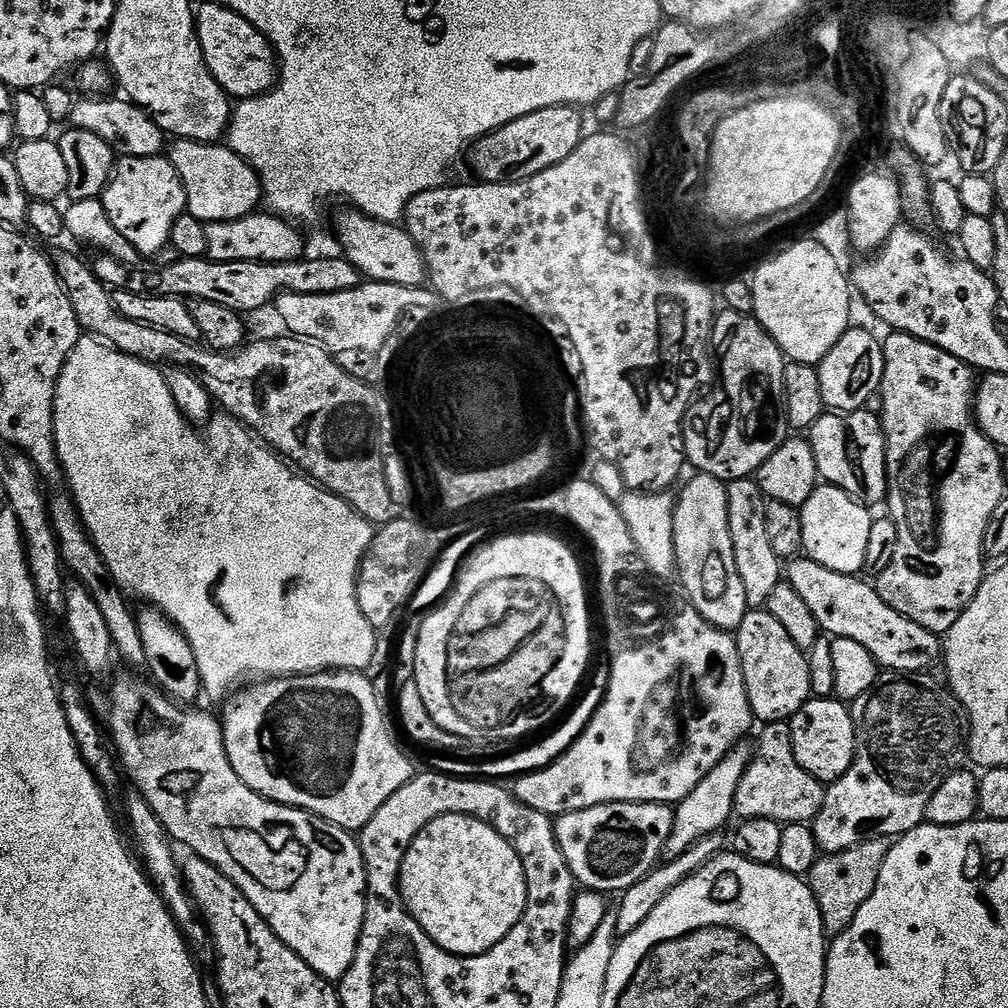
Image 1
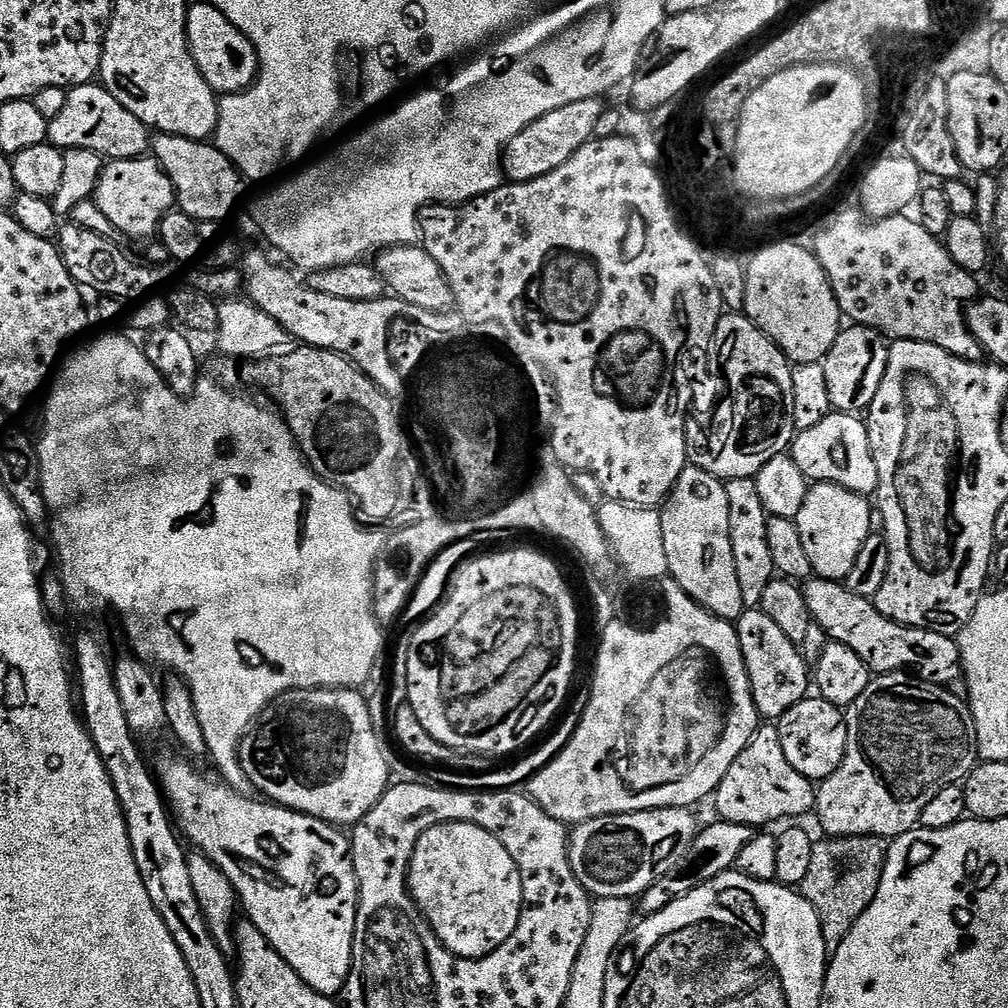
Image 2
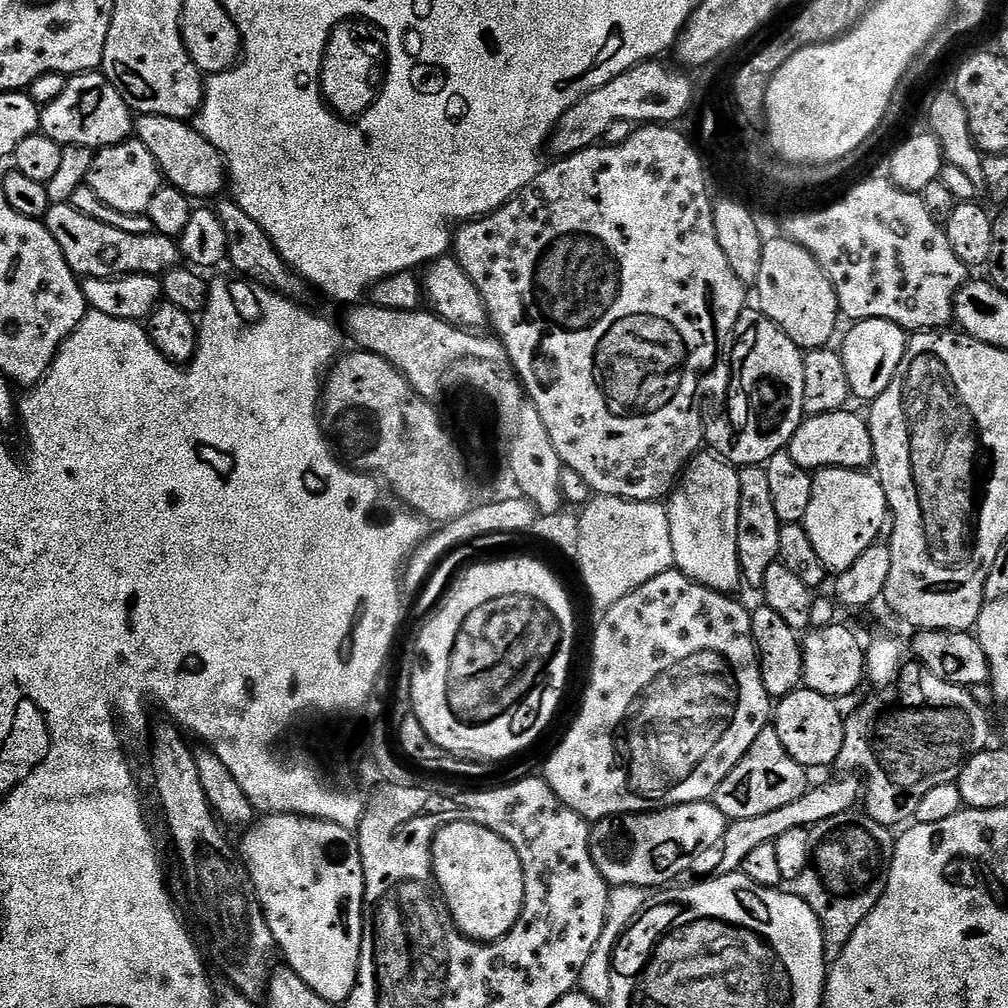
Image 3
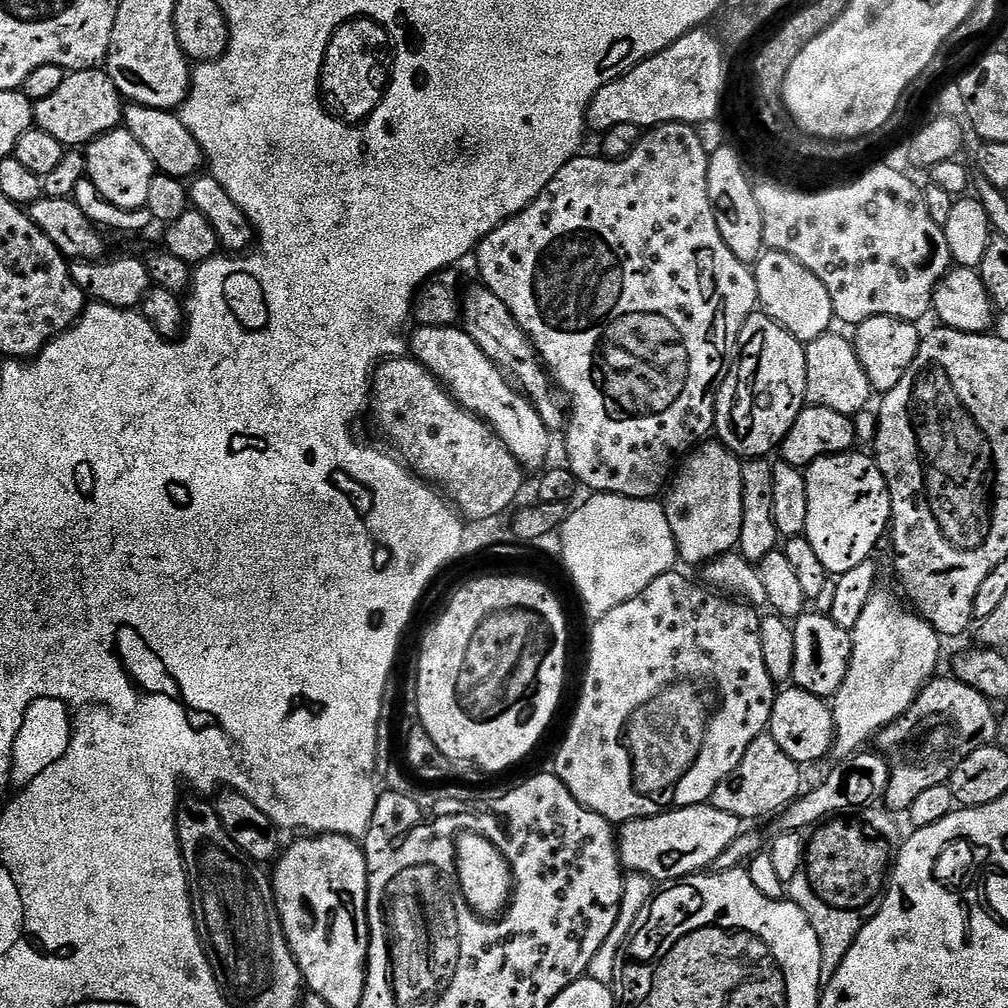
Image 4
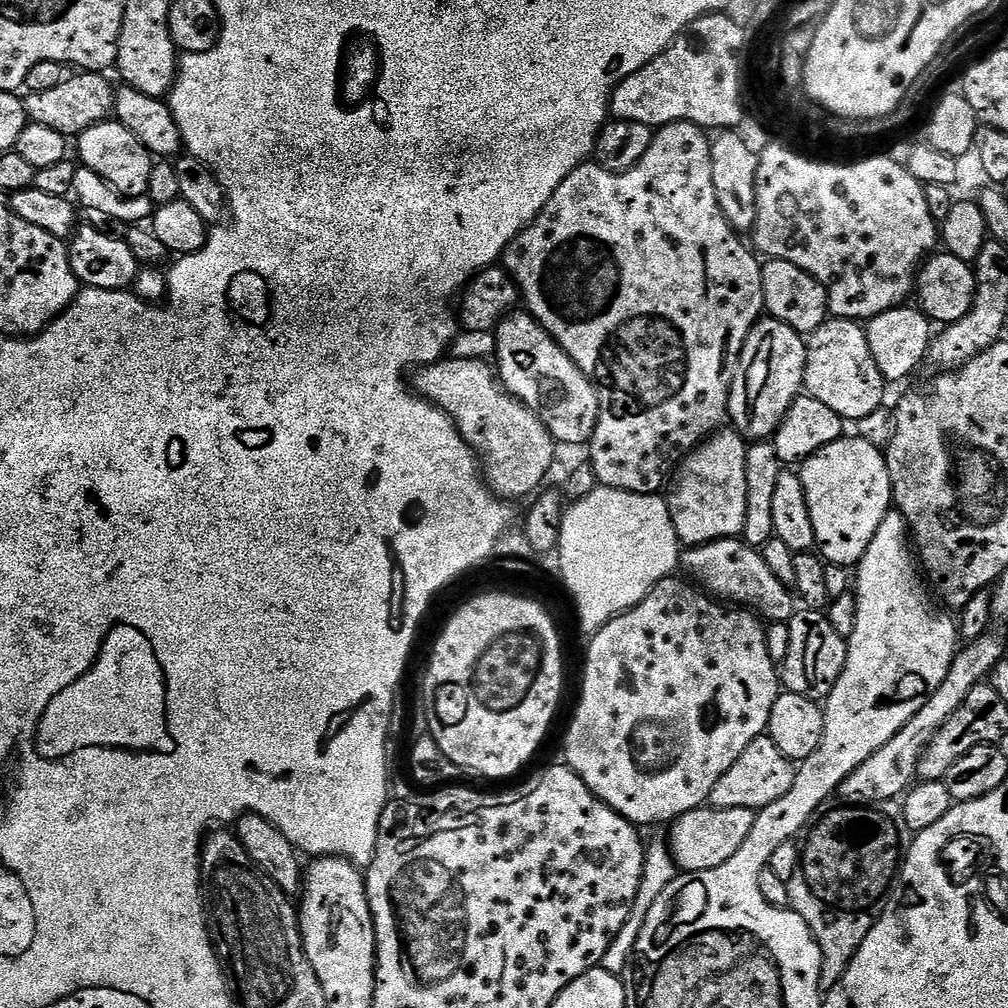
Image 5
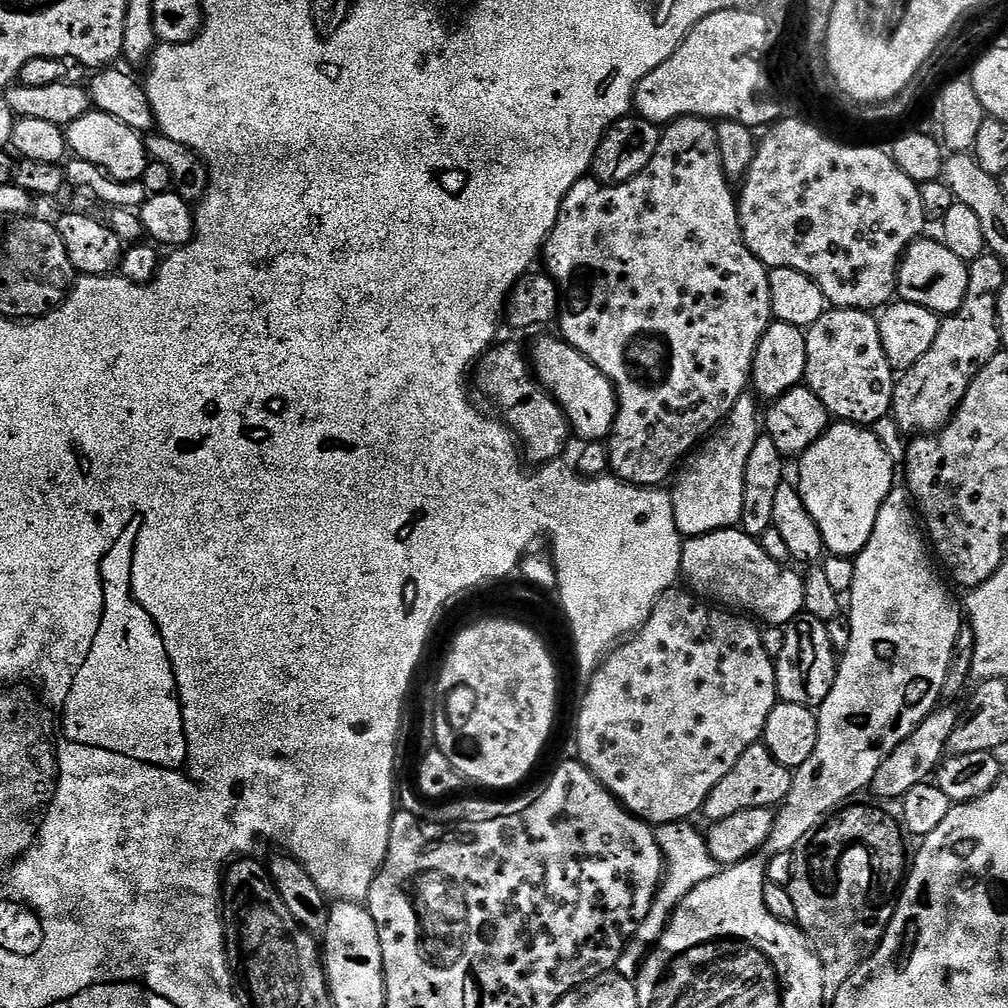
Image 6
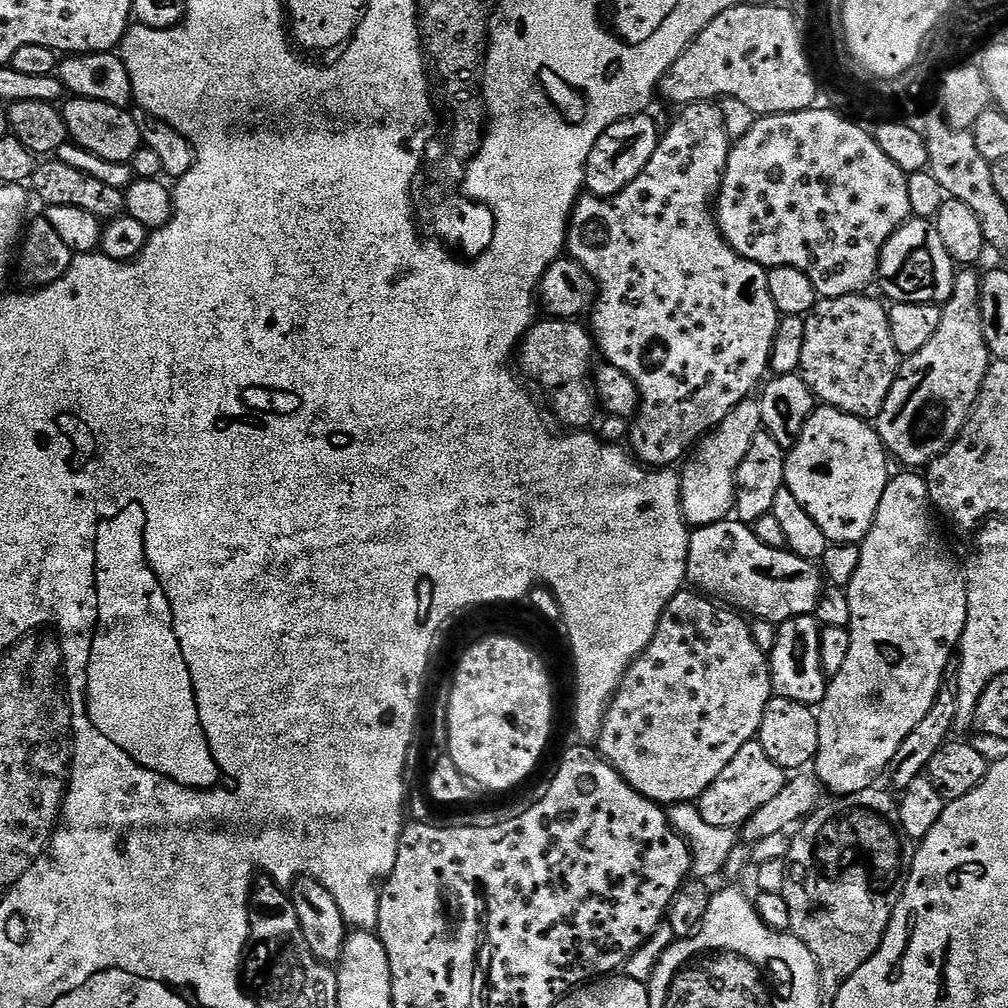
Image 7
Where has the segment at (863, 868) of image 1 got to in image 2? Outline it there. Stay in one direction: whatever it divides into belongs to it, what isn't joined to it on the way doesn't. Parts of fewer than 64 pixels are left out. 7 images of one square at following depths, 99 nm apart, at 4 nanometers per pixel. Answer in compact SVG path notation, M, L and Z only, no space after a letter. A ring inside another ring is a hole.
M833 836L823 839L816 840L810 871L798 888L820 916L826 946L834 950L842 938L850 934L854 922L862 918L870 902L874 902L874 894L878 894L878 886L882 882L889 845L882 836Z

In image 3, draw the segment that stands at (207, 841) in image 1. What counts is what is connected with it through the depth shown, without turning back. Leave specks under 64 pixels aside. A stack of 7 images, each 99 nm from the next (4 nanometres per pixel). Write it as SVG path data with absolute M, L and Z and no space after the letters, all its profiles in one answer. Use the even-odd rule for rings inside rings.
M275 814L257 819L243 836L244 841L238 844L238 851L254 882L256 896L276 940L276 948L284 951L288 959L285 960L287 967L294 969L310 990L329 1000L333 1006L343 1005L356 989L364 951L364 871L359 839L353 829L343 828L334 822Z

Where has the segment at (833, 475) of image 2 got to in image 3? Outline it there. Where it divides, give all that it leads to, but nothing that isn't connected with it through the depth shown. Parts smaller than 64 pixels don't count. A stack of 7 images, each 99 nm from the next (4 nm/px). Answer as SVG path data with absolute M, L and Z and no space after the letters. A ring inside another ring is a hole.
M841 410L805 418L798 426L798 430L788 443L786 450L790 454L790 458L794 458L794 462L798 462L798 466L809 470L821 468L864 470L873 463L872 439L867 419L863 415L855 416L852 410Z

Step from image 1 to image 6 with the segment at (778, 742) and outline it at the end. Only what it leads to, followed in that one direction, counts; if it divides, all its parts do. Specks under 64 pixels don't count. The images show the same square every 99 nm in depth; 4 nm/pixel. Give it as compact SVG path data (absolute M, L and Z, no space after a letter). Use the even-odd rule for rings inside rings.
M763 743L751 744L740 755L738 762L734 762L730 774L726 774L726 778L722 778L722 782L718 782L718 786L714 786L714 790L704 803L703 815L708 815L709 821L715 822L722 818L730 818L730 814L738 814L742 810L779 806L788 796L792 777L793 773L781 766Z

